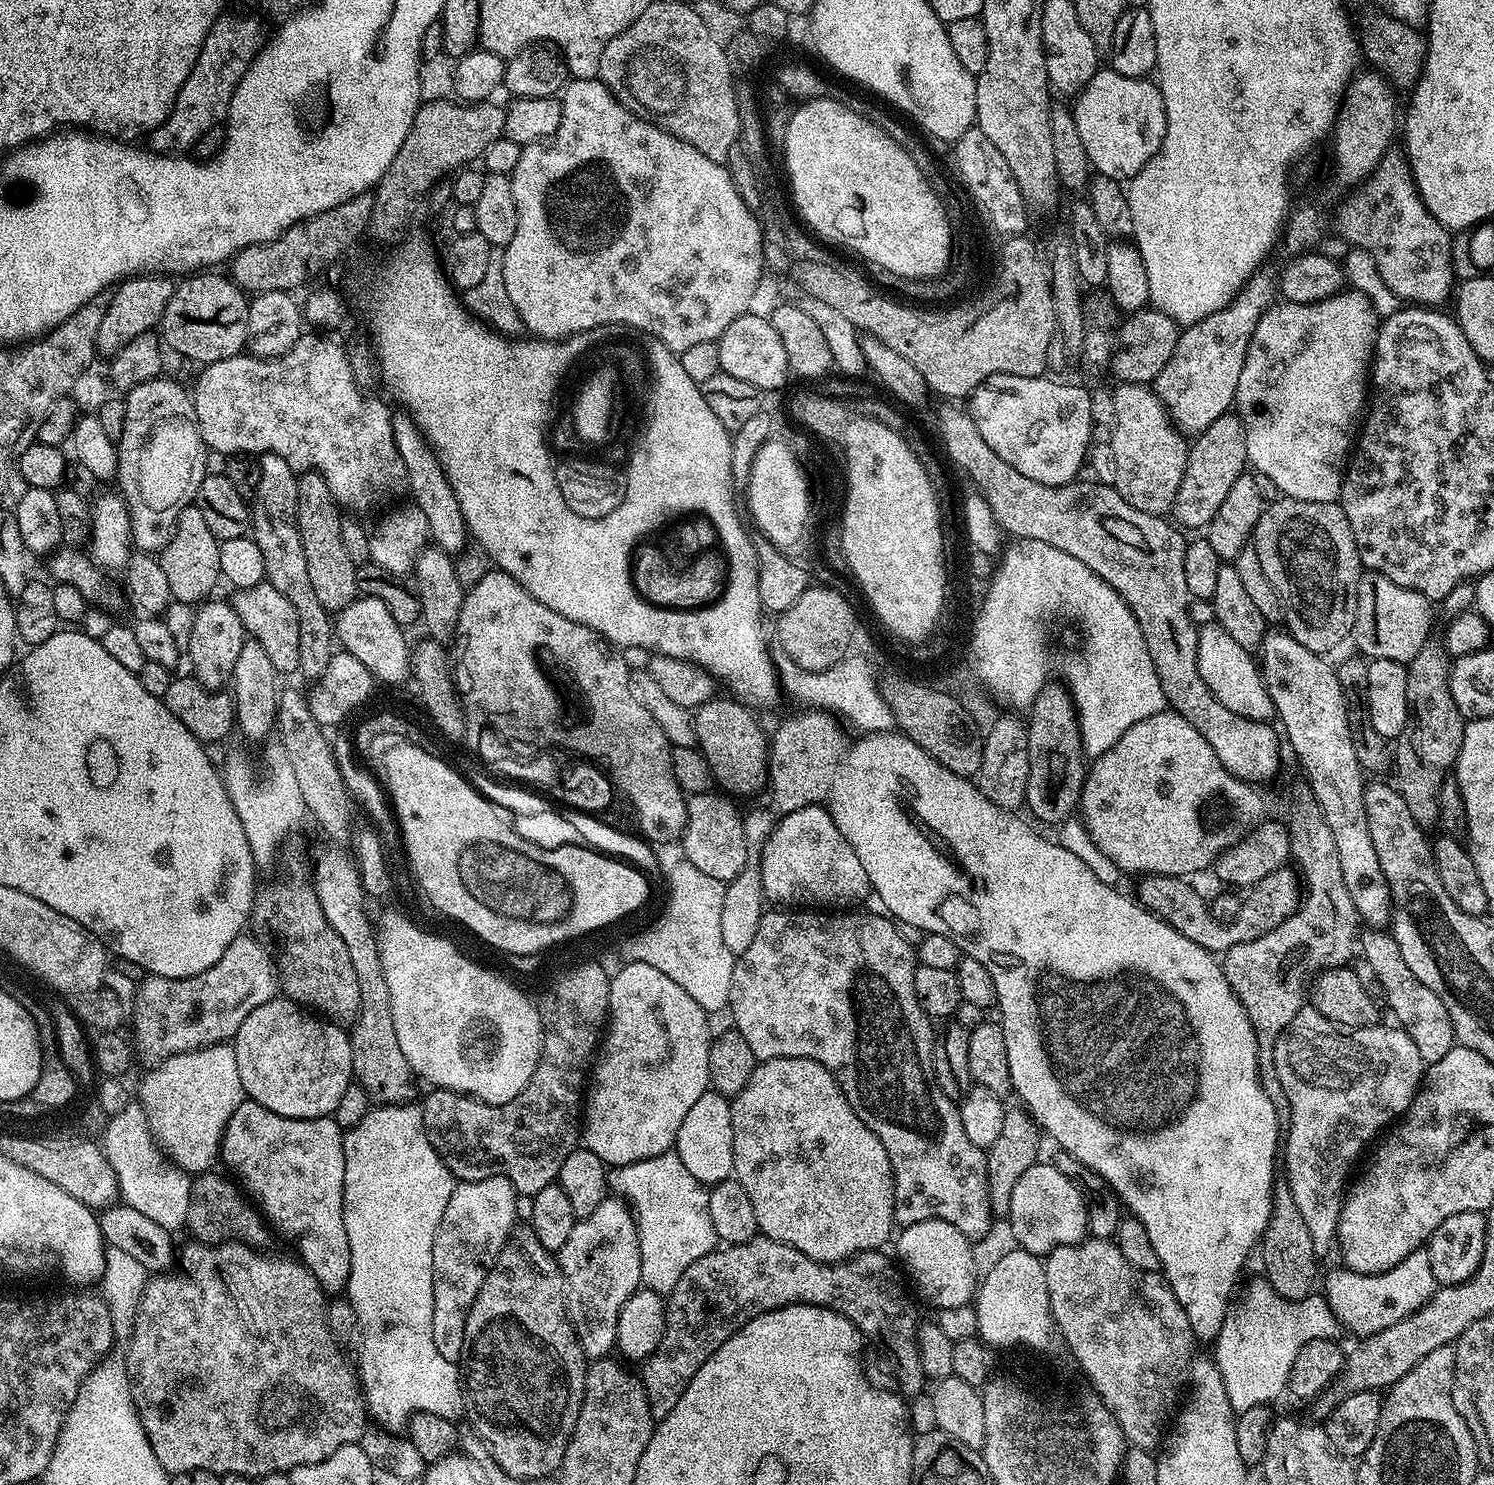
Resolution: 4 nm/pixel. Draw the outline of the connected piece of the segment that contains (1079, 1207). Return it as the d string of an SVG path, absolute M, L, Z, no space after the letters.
M1037 1162L1018 1178L1014 1194L1010 1194L1010 1210L1006 1223L1012 1227L1017 1245L1030 1254L1043 1258L1058 1246L1078 1244L1088 1236L1086 1206L1078 1186L1051 1162Z

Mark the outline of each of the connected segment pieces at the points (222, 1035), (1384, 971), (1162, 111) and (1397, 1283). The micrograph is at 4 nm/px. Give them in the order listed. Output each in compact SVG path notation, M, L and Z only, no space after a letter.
M241 934L238 938L234 938L234 942L230 942L230 946L226 946L226 954L222 954L222 958L218 958L218 962L214 962L214 966L210 966L210 970L202 970L202 974L194 974L190 978L162 978L161 976L145 975L139 981L136 989L136 999L131 1005L132 1011L132 1028L136 1031L134 1037L135 1049L145 1056L146 1059L152 1060L148 1062L159 1062L167 1056L174 1054L182 1054L183 1052L193 1052L199 1048L208 1048L212 1044L222 1044L231 1041L236 1035L238 1026L242 1026L242 1022L246 1022L246 1014L250 1014L250 1010L258 1010L258 1006L262 1006L266 1002L277 999L278 996L278 969L273 956L255 936L251 934Z
M1380 926L1365 927L1358 936L1358 952L1374 969L1374 978L1378 978L1382 997L1396 1019L1393 1021L1403 1032L1410 1034L1410 1042L1414 1042L1425 1065L1438 1062L1438 1058L1446 1058L1446 1054L1450 1054L1450 1050L1458 1044L1450 1014L1446 1014L1446 1002L1442 1002L1434 990L1429 990L1427 986L1422 986L1422 982L1418 982L1418 977L1411 972L1410 966L1406 966L1406 958L1402 958L1402 950L1395 935Z
M1104 66L1094 74L1094 78L1090 78L1090 82L1086 82L1086 86L1075 100L1076 108L1074 107L1072 117L1078 126L1078 134L1086 146L1086 154L1093 169L1101 176L1110 177L1111 180L1131 181L1132 177L1142 170L1142 166L1146 166L1146 162L1154 158L1166 134L1166 106L1162 102L1159 84L1148 78L1130 78Z
M1417 1250L1410 1253L1398 1266L1378 1274L1362 1274L1353 1268L1337 1266L1328 1277L1323 1277L1322 1295L1330 1310L1337 1316L1341 1325L1348 1328L1356 1338L1372 1336L1376 1332L1386 1330L1386 1326L1394 1326L1402 1318L1414 1314L1436 1293L1438 1287L1434 1278L1434 1270L1430 1266L1427 1251Z

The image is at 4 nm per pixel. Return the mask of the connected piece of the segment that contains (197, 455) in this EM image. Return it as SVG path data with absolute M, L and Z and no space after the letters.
M164 379L142 382L126 392L123 397L122 438L116 450L116 476L120 480L119 491L128 505L132 519L132 539L139 551L149 554L159 554L168 545L182 510L195 501L198 486L202 486L204 477L210 472L210 452L200 433L189 389Z

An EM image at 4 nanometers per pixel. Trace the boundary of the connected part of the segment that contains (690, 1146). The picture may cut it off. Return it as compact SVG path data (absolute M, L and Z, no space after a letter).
M709 1090L694 1102L693 1108L686 1114L685 1121L678 1132L678 1138L674 1150L682 1164L694 1178L698 1178L701 1184L711 1186L720 1184L721 1181L729 1179L733 1173L733 1122L730 1119L732 1113L731 1101L715 1090Z

